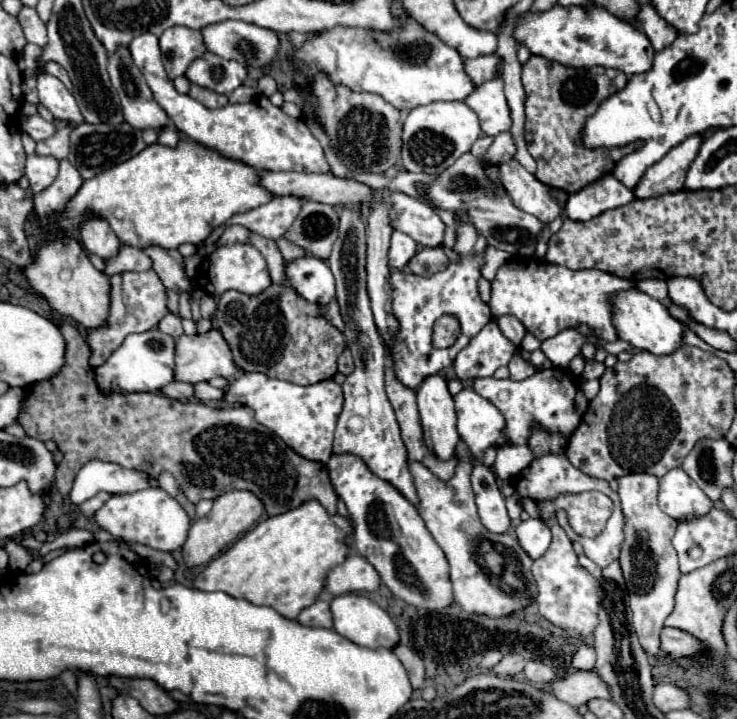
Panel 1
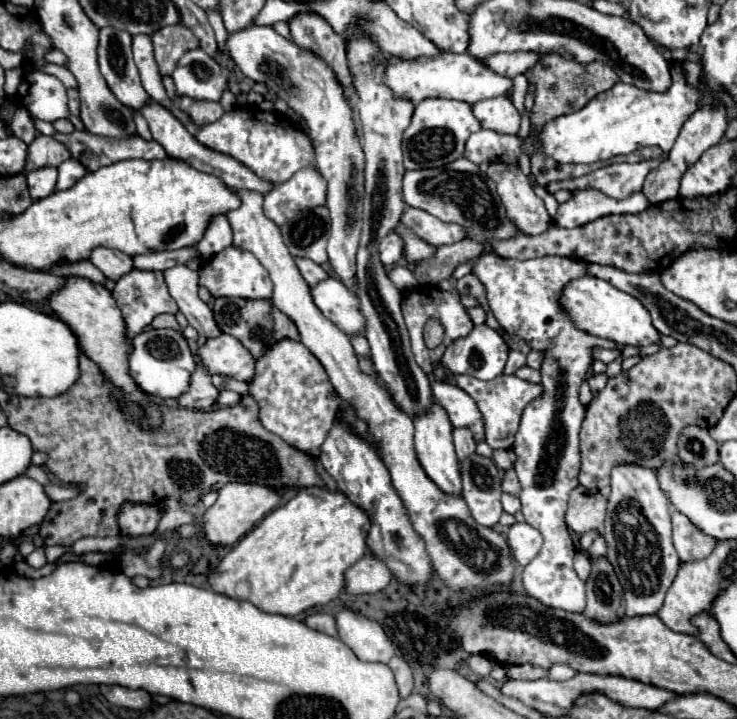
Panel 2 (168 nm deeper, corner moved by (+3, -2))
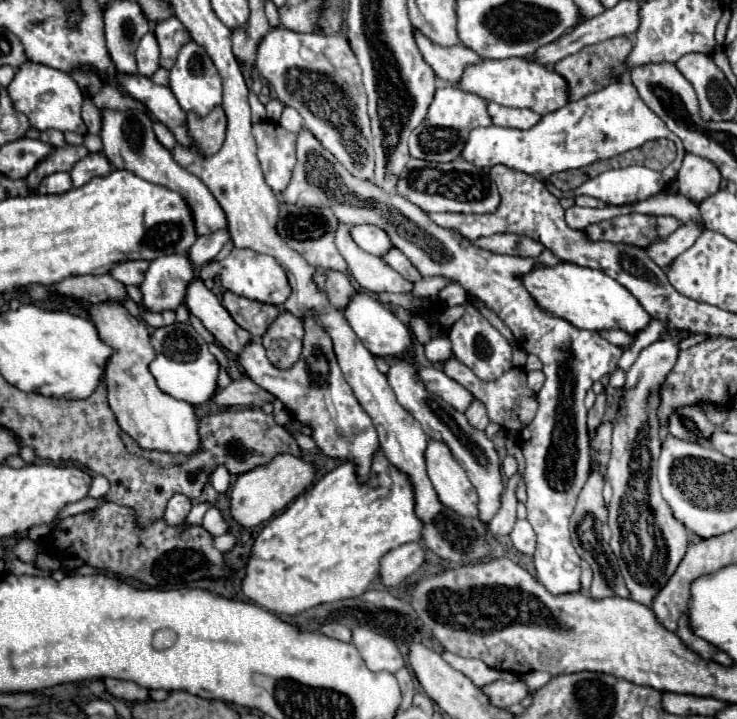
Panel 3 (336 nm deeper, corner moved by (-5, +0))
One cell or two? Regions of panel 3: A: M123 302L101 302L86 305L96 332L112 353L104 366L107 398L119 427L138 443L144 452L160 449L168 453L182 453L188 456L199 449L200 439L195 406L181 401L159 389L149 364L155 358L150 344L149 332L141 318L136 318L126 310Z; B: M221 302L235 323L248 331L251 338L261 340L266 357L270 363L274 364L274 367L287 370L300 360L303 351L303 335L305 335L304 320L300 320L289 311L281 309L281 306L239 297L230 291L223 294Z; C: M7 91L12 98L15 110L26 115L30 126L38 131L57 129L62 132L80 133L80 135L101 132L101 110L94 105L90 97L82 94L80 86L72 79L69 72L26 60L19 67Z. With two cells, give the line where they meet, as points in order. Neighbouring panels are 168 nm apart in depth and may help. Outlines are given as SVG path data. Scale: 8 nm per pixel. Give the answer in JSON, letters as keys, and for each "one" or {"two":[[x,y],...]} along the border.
{"A":"one","B":{"two":[[281,309],[280,314],[269,325],[260,339]]},"C":{"two":[[85,96],[82,99],[80,116],[87,132]]}}

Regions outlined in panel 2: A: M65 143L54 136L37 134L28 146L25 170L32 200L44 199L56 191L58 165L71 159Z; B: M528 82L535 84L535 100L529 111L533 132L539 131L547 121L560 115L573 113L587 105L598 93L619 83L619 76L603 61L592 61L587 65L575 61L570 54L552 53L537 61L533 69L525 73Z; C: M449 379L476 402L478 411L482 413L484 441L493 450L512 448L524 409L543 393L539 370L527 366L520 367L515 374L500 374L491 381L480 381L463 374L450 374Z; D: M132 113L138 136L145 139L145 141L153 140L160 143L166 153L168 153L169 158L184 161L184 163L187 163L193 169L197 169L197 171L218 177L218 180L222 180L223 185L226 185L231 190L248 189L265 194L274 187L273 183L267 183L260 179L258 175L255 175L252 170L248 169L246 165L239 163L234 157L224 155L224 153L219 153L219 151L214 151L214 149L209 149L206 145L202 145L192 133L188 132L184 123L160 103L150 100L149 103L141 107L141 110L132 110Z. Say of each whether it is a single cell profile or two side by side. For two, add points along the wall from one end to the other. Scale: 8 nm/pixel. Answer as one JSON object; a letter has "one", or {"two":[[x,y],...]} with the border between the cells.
{"A":{"two":[[56,168],[45,166],[29,170],[26,173]]},"B":"one","C":{"two":[[515,373],[524,380],[540,384]]},"D":{"two":[[141,110],[141,115],[147,122],[153,139]]}}

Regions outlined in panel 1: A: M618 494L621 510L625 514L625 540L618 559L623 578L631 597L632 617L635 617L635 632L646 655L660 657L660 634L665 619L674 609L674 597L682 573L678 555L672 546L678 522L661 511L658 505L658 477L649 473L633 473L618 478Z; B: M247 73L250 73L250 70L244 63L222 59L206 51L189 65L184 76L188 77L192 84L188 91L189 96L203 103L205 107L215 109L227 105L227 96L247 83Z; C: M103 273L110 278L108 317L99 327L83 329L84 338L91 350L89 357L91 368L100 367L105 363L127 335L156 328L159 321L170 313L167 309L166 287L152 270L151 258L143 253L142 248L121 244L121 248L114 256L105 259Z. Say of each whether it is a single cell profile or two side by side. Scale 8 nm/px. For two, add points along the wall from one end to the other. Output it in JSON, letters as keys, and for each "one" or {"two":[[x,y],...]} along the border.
{"A":"one","B":{"two":[[191,83],[195,82],[202,86],[207,86],[226,96]]},"C":{"two":[[151,269],[119,272],[109,277]]}}

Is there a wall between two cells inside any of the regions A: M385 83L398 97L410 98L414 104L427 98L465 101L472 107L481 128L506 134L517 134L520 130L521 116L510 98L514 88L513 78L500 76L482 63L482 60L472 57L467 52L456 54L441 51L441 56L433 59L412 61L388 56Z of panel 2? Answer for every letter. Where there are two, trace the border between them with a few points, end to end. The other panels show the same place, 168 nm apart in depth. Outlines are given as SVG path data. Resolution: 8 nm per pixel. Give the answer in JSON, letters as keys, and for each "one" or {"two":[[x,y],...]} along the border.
{"A":{"two":[[509,97],[494,96],[478,100],[470,105]]}}

